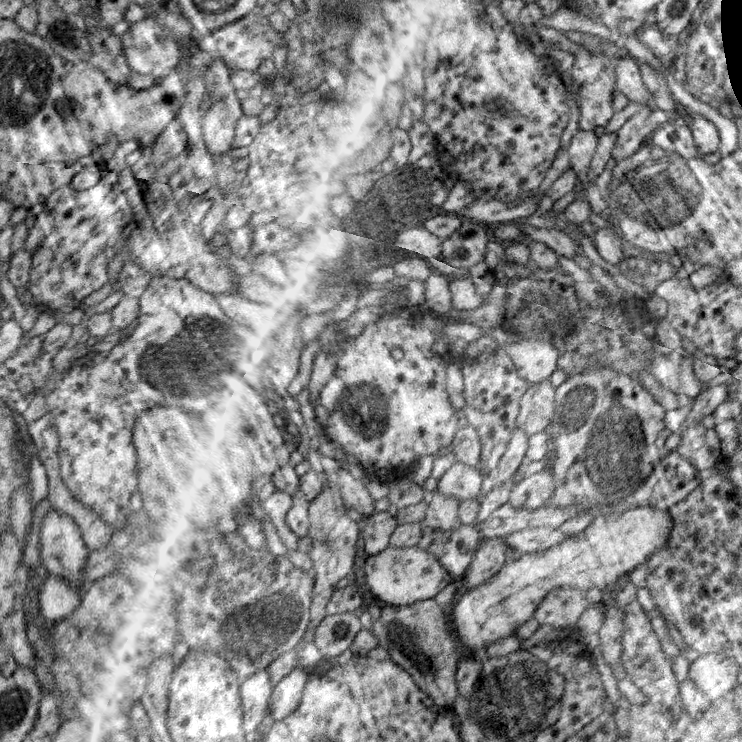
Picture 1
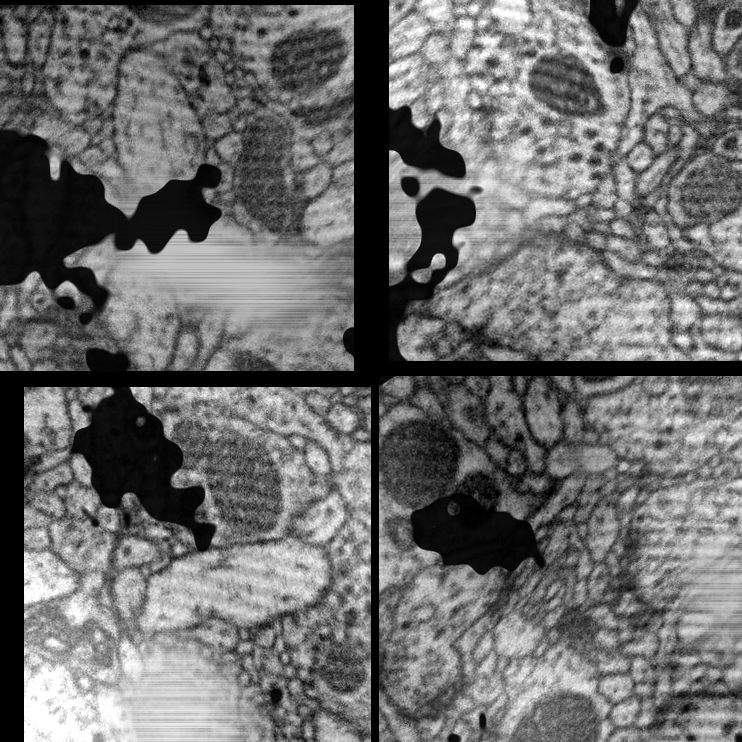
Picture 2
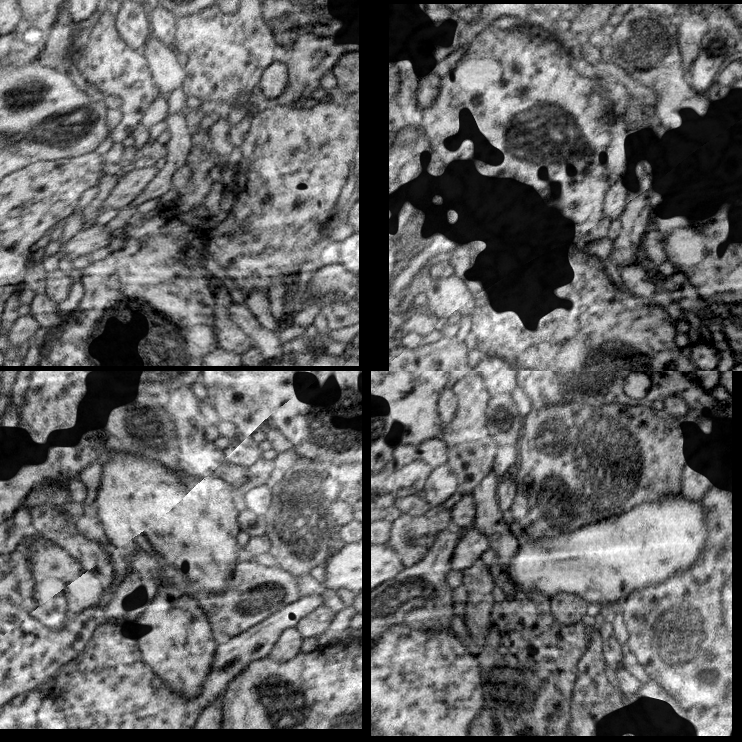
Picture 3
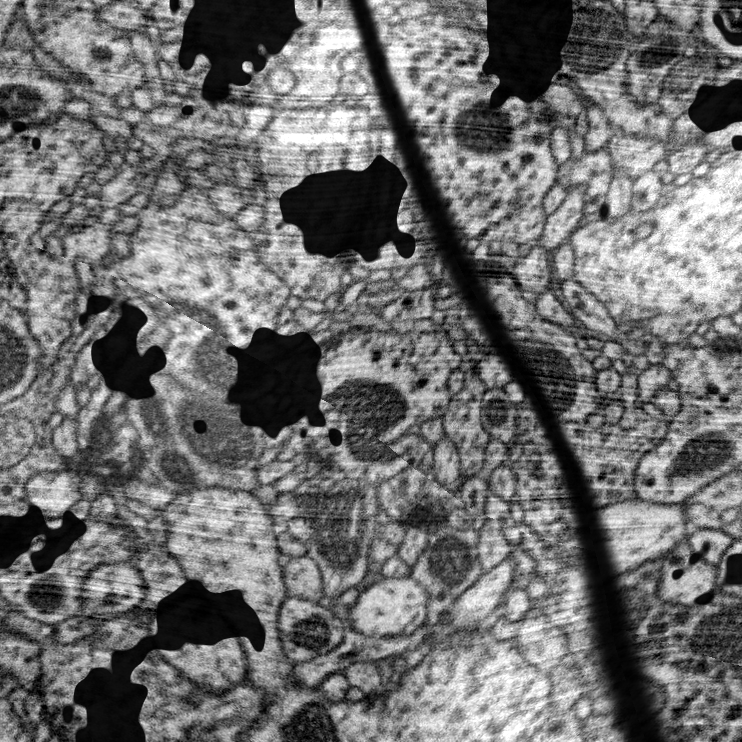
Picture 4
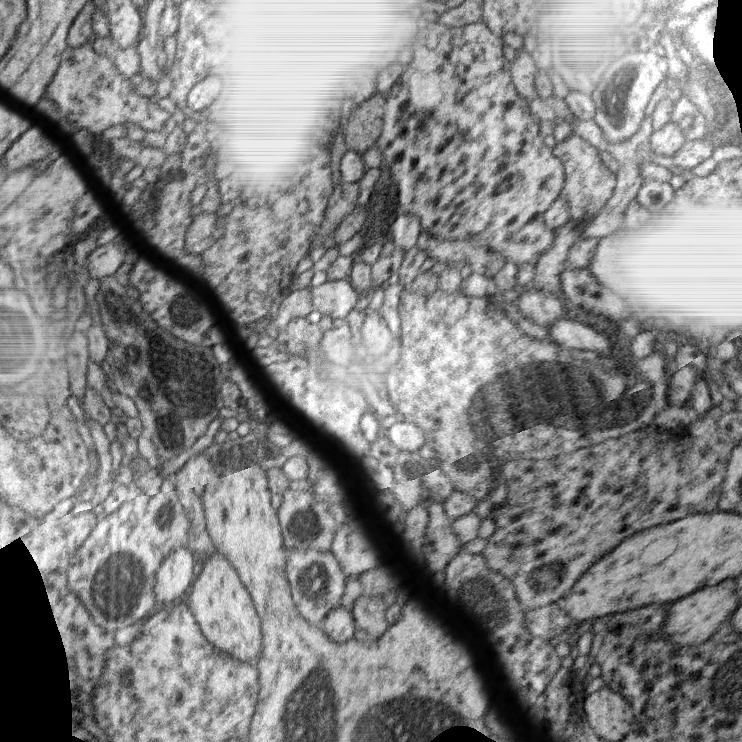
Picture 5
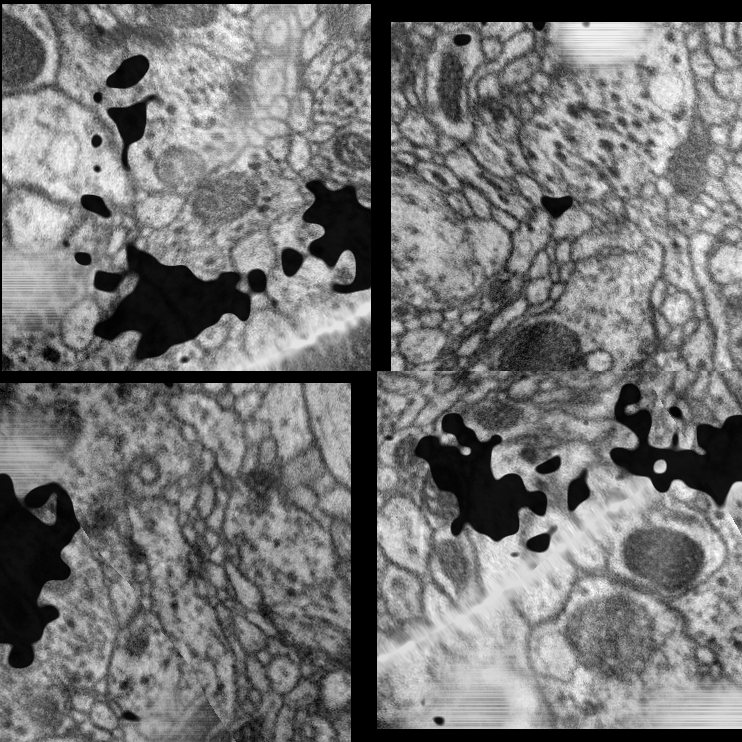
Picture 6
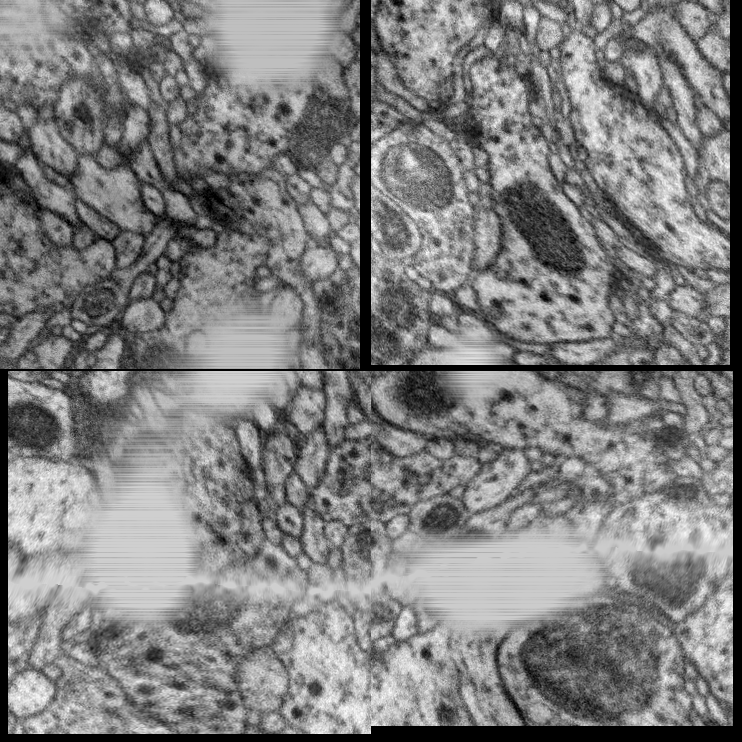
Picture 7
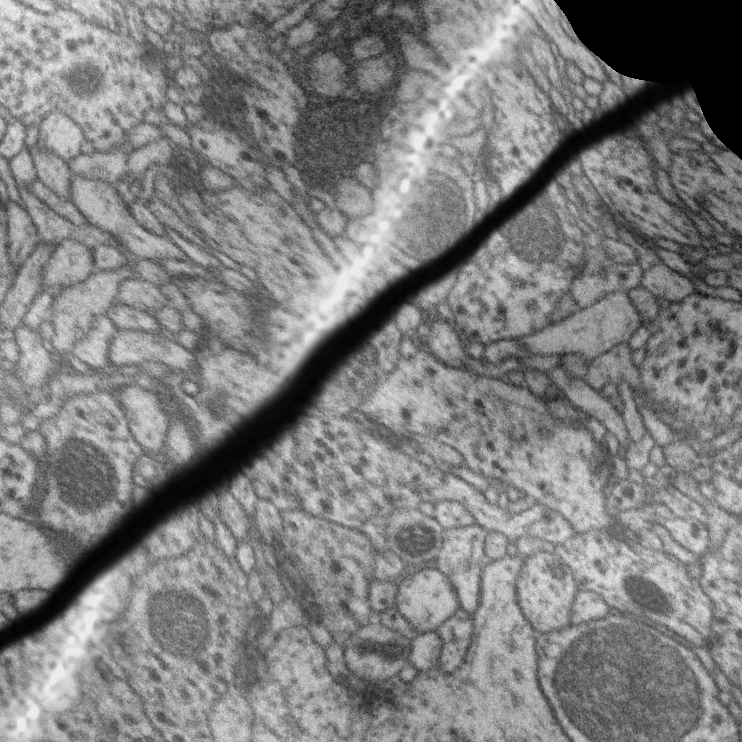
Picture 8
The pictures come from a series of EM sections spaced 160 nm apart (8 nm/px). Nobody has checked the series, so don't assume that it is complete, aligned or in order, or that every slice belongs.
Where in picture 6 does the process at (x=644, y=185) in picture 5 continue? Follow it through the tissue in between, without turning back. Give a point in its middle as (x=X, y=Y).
(x=443, y=179)

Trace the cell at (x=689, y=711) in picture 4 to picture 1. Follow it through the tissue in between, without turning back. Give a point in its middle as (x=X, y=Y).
(x=711, y=583)

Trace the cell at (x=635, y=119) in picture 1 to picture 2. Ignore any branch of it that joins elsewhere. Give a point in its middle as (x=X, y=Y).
(x=647, y=183)

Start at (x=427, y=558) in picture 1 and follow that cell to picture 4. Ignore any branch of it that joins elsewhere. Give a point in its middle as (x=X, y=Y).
(x=391, y=608)

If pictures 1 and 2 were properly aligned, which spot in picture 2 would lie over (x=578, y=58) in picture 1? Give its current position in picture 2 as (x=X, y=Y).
(x=639, y=55)

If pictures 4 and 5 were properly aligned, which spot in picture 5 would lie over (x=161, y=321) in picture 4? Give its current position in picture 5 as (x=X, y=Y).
(x=127, y=291)

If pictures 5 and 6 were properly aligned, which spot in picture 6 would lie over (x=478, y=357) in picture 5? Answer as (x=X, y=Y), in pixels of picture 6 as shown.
(x=587, y=306)

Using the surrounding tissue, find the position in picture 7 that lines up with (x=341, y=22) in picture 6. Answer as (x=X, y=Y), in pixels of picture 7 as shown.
(x=349, y=391)

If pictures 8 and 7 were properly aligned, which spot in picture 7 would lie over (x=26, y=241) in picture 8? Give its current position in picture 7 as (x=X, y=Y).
(x=59, y=250)

